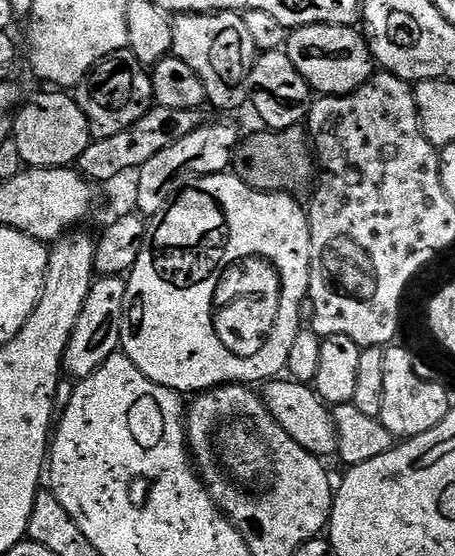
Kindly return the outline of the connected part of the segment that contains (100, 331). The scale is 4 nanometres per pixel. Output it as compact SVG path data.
M102 276L90 285L88 300L84 300L84 308L80 312L80 320L76 320L76 328L70 337L66 355L62 358L65 373L71 379L81 380L92 376L108 360L108 356L119 353L122 344L122 321L124 320L124 304L126 303L127 279L122 276Z

